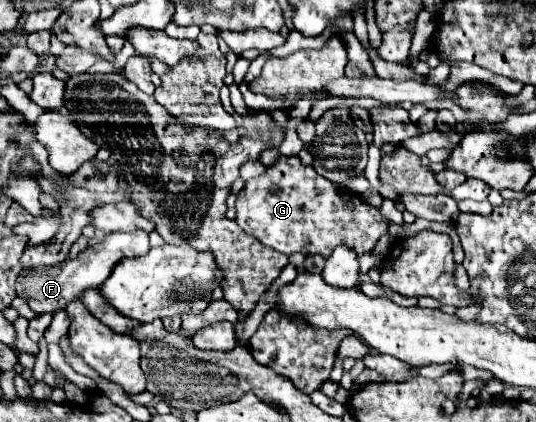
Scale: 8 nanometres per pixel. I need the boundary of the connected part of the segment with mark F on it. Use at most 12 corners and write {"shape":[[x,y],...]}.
{"shape":[[145,230],[107,234],[75,260],[21,272],[17,296],[55,314],[99,288],[119,258],[147,254]]}

